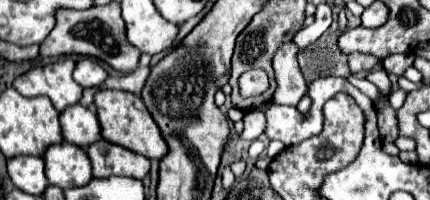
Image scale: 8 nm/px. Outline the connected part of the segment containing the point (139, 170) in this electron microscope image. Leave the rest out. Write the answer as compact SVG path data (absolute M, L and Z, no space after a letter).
M104 139L92 143L88 147L88 159L92 165L94 177L112 177L112 175L124 175L142 179L150 171L150 161L134 151L128 151L124 147L112 145Z

